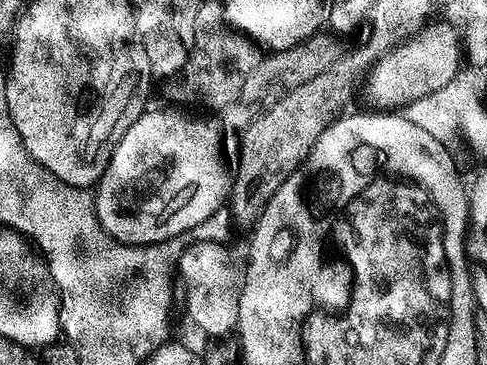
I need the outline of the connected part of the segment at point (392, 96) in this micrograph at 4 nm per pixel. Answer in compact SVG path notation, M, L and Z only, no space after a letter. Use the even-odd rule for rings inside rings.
M427 23L420 32L385 53L372 65L366 84L372 87L372 96L380 103L377 105L396 106L392 104L398 104L398 106L405 106L416 99L442 90L448 82L461 75L461 32L455 24L443 23Z

